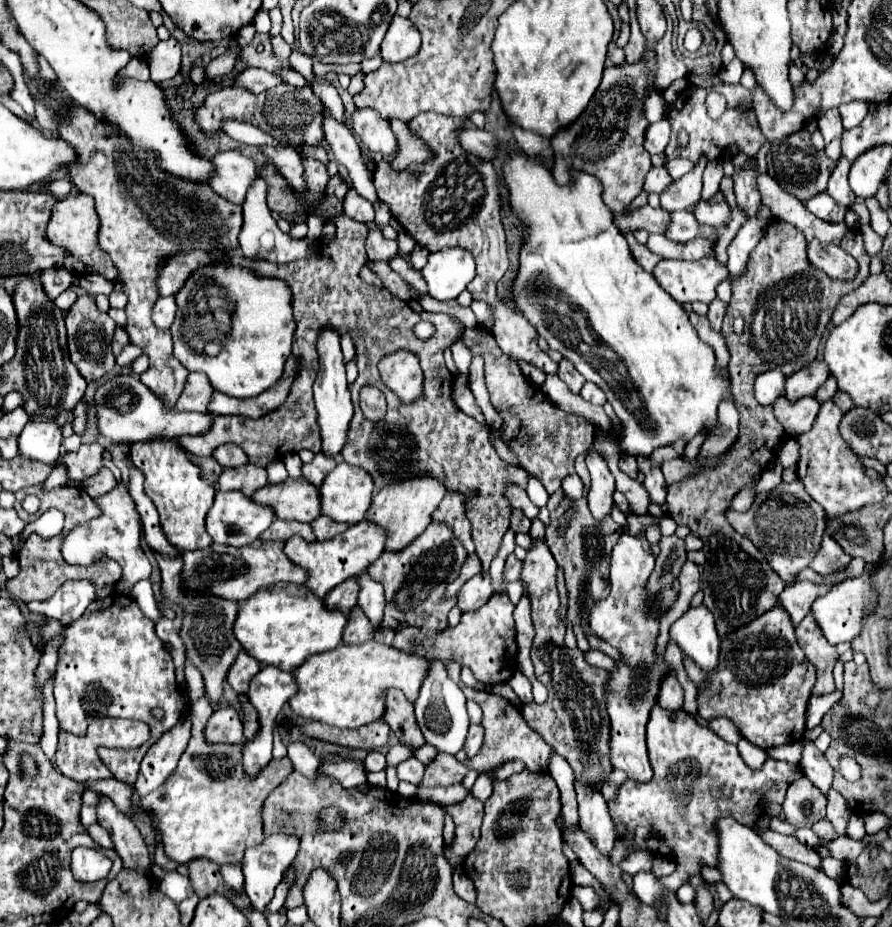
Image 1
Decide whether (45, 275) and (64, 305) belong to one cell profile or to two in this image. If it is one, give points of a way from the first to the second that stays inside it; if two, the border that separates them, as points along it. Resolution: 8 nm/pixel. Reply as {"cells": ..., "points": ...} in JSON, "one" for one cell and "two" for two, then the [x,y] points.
{"cells":"two","points":[[54,301],[62,292],[65,292],[66,290],[68,290],[68,288],[74,287]]}

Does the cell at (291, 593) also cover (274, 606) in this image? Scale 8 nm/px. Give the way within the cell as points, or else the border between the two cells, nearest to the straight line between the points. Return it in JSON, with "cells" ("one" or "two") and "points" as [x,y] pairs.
{"cells":"one","points":[[274,601]]}

